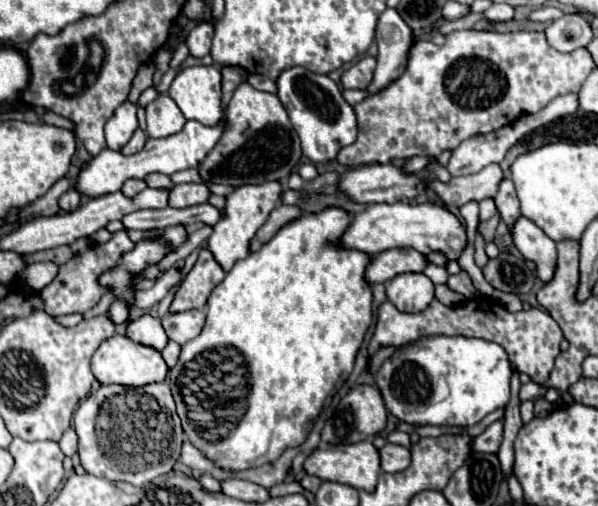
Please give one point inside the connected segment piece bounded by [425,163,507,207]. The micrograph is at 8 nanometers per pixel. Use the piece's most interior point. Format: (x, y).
(484, 185)

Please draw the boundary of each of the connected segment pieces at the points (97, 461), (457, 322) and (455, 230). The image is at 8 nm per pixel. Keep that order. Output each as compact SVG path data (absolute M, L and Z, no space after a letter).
M167 381L143 387L101 385L75 409L73 429L79 435L79 457L87 473L139 487L169 473L183 445L183 427Z
M475 297L465 305L457 307L449 307L433 299L431 305L421 313L403 313L393 303L387 301L379 307L379 321L375 327L375 335L369 341L369 353L375 355L381 347L399 349L403 345L419 341L421 337L433 337L433 335L463 335L493 341L507 351L513 371L527 373L535 383L543 383L551 373L553 361L559 355L559 343L563 339L559 325L545 311L529 309L511 313L491 297Z
M399 201L393 205L373 203L363 213L355 213L353 221L349 223L349 229L341 239L341 245L365 251L369 255L377 255L381 251L395 247L411 247L423 255L429 255L431 251L441 251L445 253L447 259L459 259L459 253L455 249L449 249L449 237L457 237L461 239L461 243L467 243L463 223L449 209L435 201L425 203Z

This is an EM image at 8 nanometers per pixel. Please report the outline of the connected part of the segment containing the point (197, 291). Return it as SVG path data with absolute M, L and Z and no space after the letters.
M201 249L195 267L189 275L181 281L175 299L171 303L171 313L175 311L189 311L189 309L203 309L211 289L221 283L225 277L223 267L215 261L209 249Z

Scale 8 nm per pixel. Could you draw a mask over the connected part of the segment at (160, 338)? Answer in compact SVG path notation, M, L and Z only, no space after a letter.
M141 315L139 319L133 319L127 323L127 337L133 339L135 343L149 345L155 349L163 349L167 345L167 335L157 317L151 315Z

